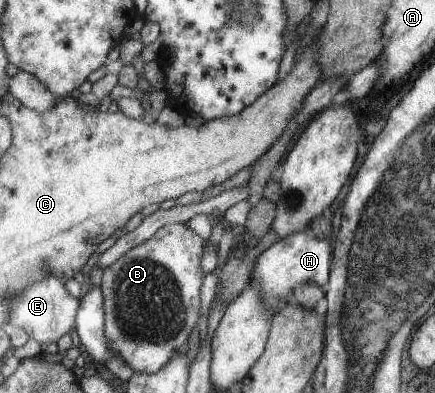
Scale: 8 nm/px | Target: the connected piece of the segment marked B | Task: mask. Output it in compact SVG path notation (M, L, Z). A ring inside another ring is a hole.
M167 224L104 269L99 288L104 297L105 337L114 356L119 355L134 372L158 372L188 342L187 338L199 320L201 284L205 278L203 270L199 274L199 254L203 256L205 244L203 238L187 224Z

